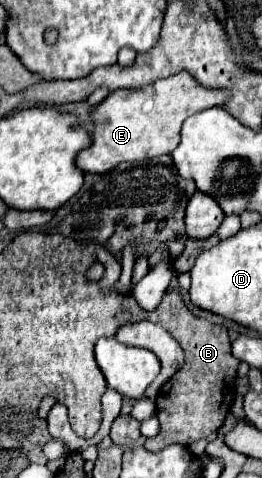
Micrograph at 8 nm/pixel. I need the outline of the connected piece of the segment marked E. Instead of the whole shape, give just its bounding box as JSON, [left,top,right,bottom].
[75,71,227,173]

